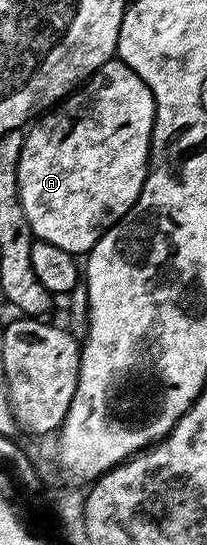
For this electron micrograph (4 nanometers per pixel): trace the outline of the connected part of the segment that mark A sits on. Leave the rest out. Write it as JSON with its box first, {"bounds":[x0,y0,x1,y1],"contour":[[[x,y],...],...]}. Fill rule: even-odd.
{"bounds":[17,60,154,256],"contour":[[[111,60],[98,68],[91,77],[86,78],[83,85],[74,90],[68,98],[58,102],[48,112],[42,113],[39,120],[37,120],[41,122],[34,121],[28,127],[25,143],[23,144],[23,152],[19,156],[17,175],[19,176],[19,196],[23,204],[23,212],[27,216],[27,224],[33,229],[34,239],[47,244],[55,244],[55,248],[63,248],[63,252],[74,256],[88,255],[93,245],[133,207],[135,200],[141,194],[145,176],[149,172],[149,141],[153,139],[154,116],[153,93],[149,91],[145,81],[126,62]]]}

